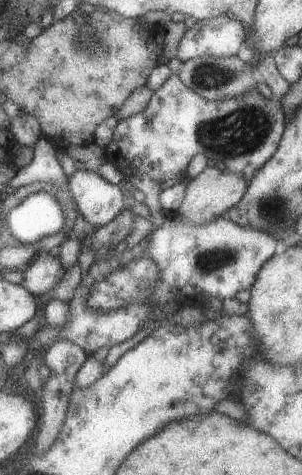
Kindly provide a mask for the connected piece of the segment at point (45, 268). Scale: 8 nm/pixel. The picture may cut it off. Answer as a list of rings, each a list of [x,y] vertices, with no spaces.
[[[51,251],[42,260],[32,265],[24,265],[25,279],[23,285],[35,295],[48,294],[58,288],[66,276],[66,266],[58,251]]]

